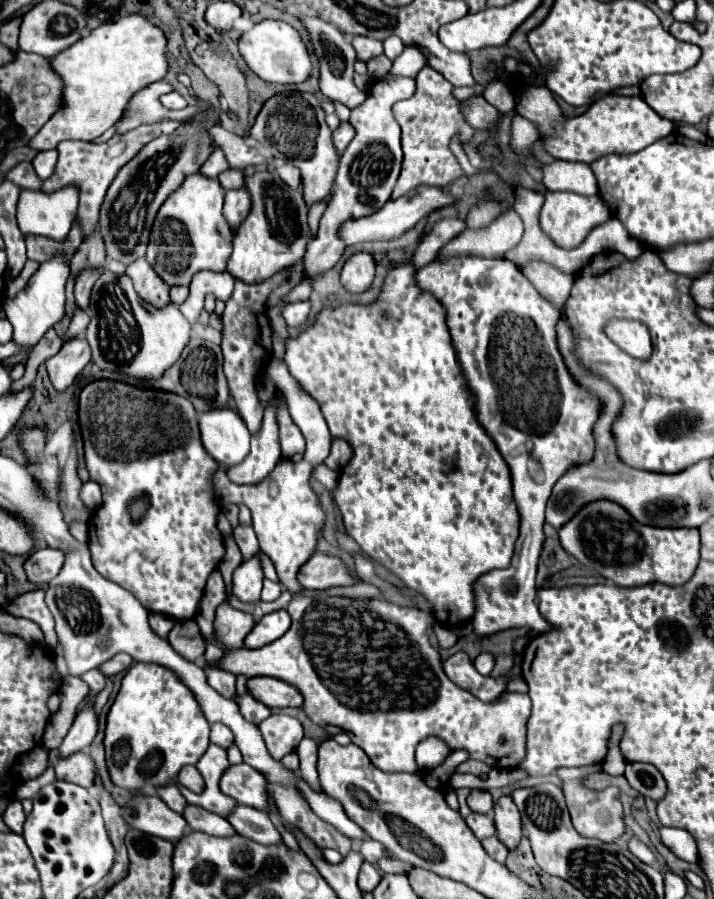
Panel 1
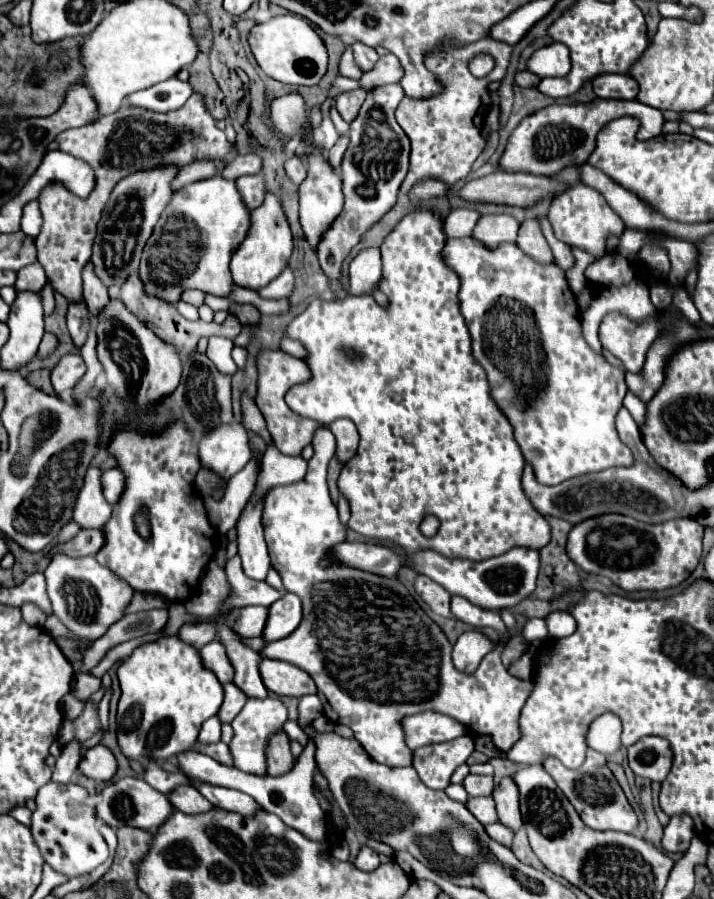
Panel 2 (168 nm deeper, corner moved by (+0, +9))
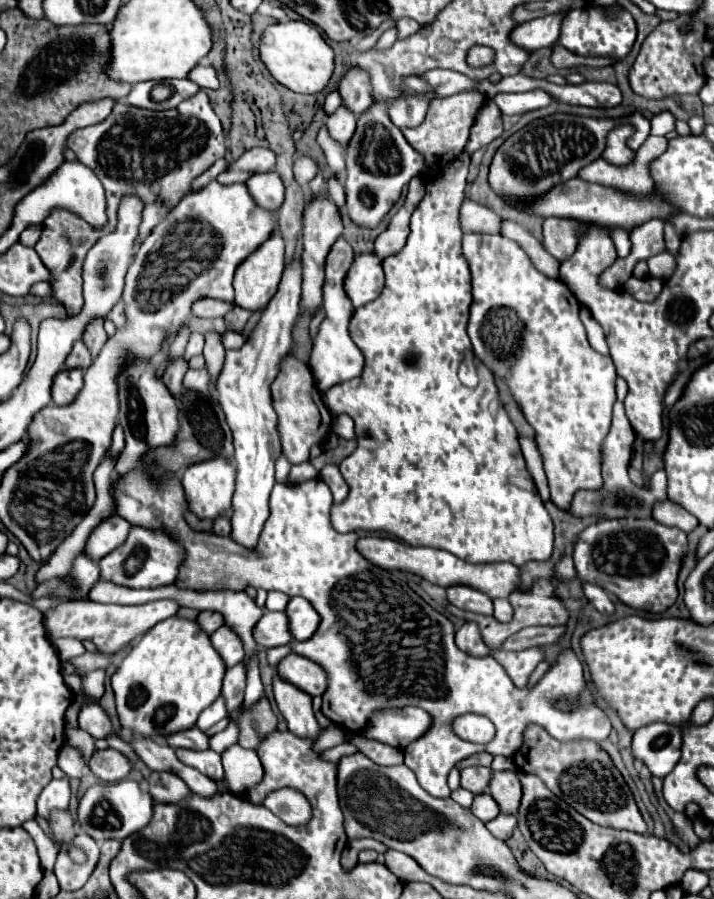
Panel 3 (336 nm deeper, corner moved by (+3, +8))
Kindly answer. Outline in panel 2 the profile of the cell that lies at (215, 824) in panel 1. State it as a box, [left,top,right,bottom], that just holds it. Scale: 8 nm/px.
[168,786,214,814]

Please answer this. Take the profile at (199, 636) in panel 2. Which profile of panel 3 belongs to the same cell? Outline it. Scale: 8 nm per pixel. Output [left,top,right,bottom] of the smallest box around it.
[197,611,225,635]

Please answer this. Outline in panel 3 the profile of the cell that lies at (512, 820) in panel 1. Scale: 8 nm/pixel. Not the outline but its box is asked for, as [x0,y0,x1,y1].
[489,771,521,813]

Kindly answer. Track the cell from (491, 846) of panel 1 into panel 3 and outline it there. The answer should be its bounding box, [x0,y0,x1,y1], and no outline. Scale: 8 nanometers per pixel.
[487,813,517,841]

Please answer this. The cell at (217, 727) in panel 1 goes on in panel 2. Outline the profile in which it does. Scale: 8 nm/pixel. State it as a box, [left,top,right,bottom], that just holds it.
[218,684,246,724]

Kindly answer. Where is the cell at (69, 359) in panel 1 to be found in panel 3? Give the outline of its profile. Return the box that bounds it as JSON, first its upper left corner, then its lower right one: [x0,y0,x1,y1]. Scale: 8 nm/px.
[51,369,83,407]

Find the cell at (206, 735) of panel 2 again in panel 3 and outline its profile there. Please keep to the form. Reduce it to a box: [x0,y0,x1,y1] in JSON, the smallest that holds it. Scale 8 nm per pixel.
[197,695,227,731]

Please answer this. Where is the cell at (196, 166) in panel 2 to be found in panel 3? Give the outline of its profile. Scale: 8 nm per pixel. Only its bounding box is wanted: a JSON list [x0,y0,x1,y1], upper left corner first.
[135,205,163,246]

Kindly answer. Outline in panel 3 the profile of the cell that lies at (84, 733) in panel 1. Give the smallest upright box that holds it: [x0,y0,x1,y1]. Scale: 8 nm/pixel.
[37,779,71,821]

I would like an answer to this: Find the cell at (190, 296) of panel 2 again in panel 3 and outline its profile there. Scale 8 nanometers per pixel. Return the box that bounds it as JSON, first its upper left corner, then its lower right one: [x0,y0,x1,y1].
[193,299,235,317]

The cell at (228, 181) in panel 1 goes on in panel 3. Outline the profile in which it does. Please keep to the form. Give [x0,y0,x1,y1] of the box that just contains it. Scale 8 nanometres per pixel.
[217,147,277,185]

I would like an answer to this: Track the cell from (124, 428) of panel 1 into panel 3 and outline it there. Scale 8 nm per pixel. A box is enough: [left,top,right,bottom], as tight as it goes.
[99,527,181,589]

